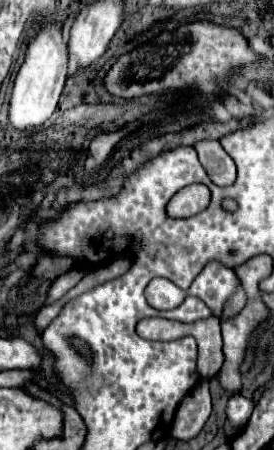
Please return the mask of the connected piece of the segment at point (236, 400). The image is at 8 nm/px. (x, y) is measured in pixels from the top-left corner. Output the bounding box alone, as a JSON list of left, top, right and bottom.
[227,394,254,428]

